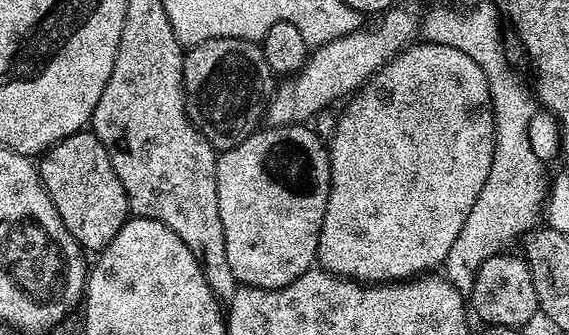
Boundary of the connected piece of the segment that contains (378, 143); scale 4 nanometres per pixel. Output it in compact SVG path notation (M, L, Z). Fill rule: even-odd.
M421 41L391 58L351 95L350 101L352 103L349 104L348 111L341 116L340 123L336 126L336 135L333 136L332 142L330 138L332 179L326 216L322 220L320 243L316 249L319 265L329 274L339 274L341 278L351 278L352 281L361 284L398 282L423 276L443 267L450 248L462 232L462 224L466 224L470 208L474 208L474 200L478 200L478 192L482 192L486 178L490 176L492 161L495 158L496 111L492 105L488 78L482 72L482 68L478 68L478 64L474 64L474 60L466 56L466 52L458 52L458 48L443 46L441 42Z

